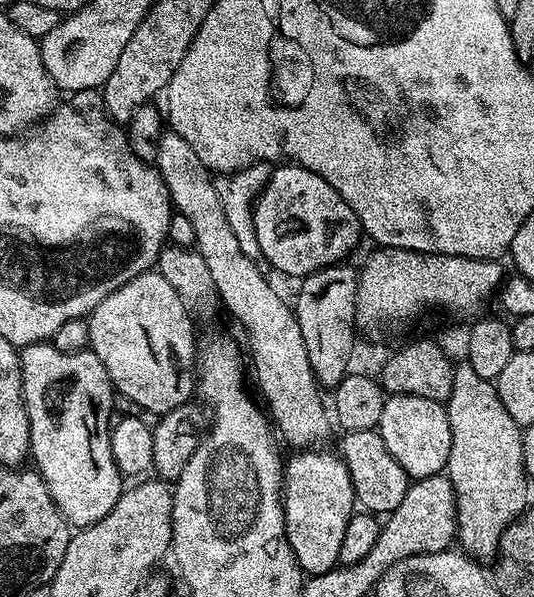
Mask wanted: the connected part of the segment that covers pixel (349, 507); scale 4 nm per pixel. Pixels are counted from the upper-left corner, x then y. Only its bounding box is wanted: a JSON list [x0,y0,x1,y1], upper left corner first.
[282,448,356,575]

